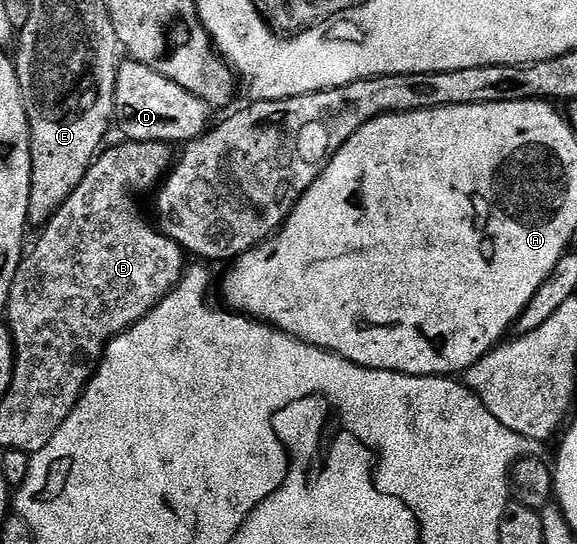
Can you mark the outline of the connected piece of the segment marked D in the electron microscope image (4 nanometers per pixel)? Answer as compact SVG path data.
M121 61L116 70L115 96L115 117L120 118L120 130L129 142L187 144L195 142L209 129L210 110L200 98L141 62Z

